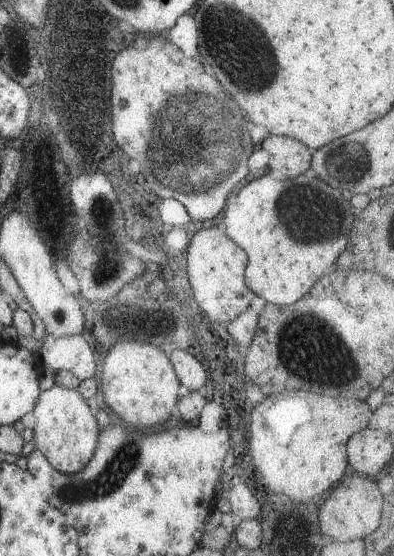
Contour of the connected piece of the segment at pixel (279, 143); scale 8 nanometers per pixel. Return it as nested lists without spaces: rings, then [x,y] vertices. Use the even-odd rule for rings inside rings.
[[[269,136],[260,145],[268,154],[268,167],[280,171],[284,179],[303,175],[311,168],[312,150],[288,136]]]

